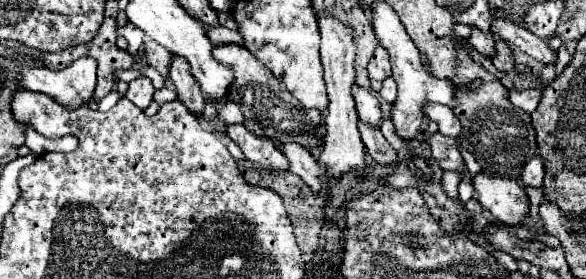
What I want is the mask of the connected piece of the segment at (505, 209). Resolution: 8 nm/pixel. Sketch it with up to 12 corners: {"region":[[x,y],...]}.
{"region":[[473,175],[475,197],[517,227],[529,199],[515,179]]}

